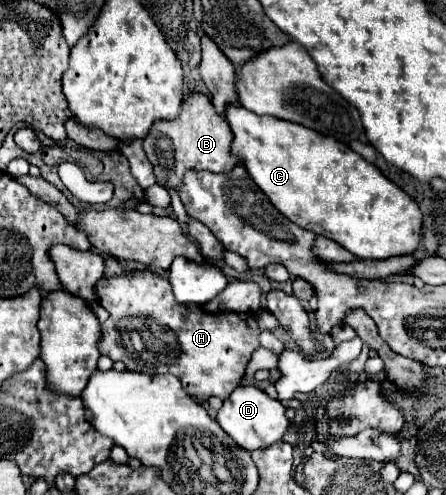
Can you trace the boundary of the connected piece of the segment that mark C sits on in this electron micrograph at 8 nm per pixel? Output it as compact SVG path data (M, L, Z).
M230 106L230 110L226 112L226 120L234 132L232 152L246 164L248 174L270 198L274 208L290 222L314 234L332 238L356 258L384 260L392 256L414 254L418 250L422 238L422 212L414 198L392 184L374 164L364 160L346 144L304 126L282 122L272 116L256 116L250 110L236 106Z

